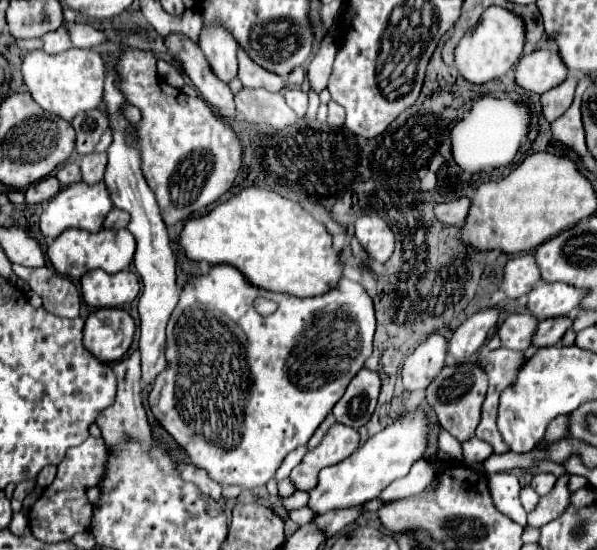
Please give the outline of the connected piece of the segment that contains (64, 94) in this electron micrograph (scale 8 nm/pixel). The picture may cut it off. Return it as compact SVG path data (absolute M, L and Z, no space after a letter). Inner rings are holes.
M43 49L31 51L23 59L23 81L33 99L49 113L71 121L75 115L95 109L101 103L101 81L105 77L103 59L91 49L67 49L59 55L47 55Z

